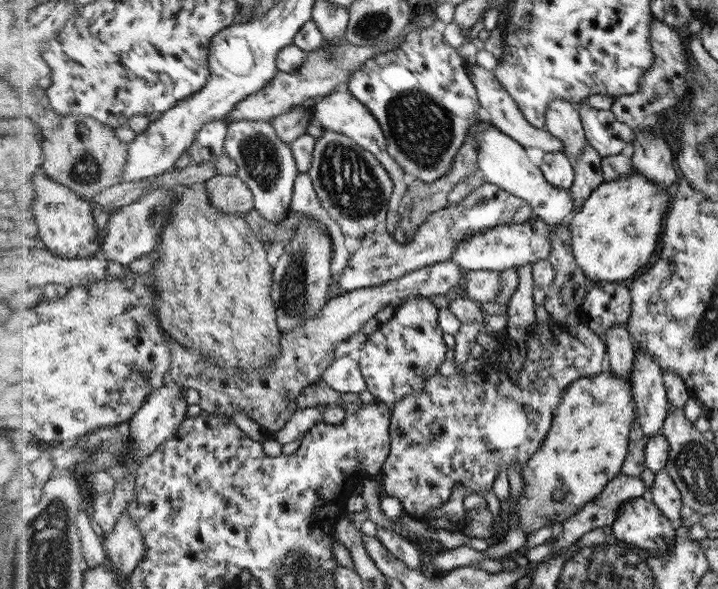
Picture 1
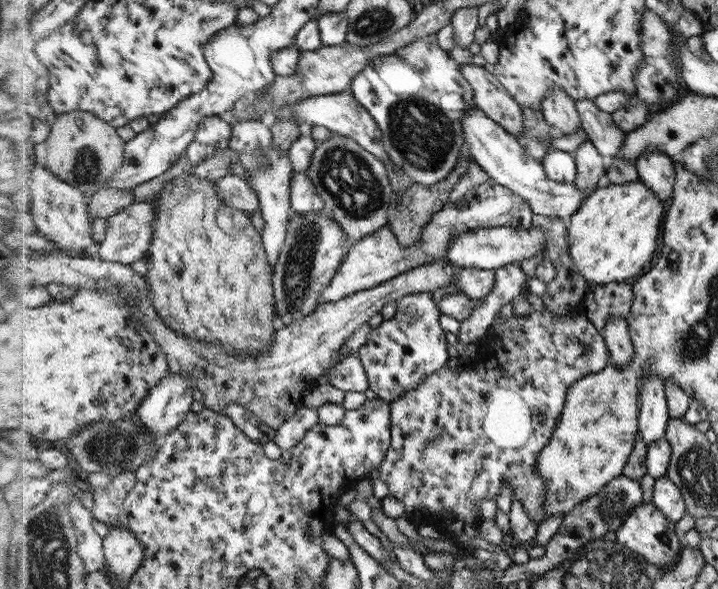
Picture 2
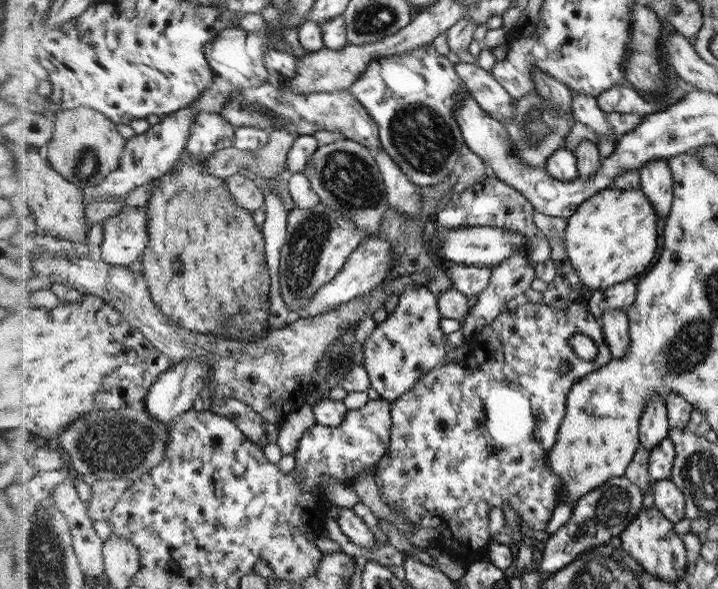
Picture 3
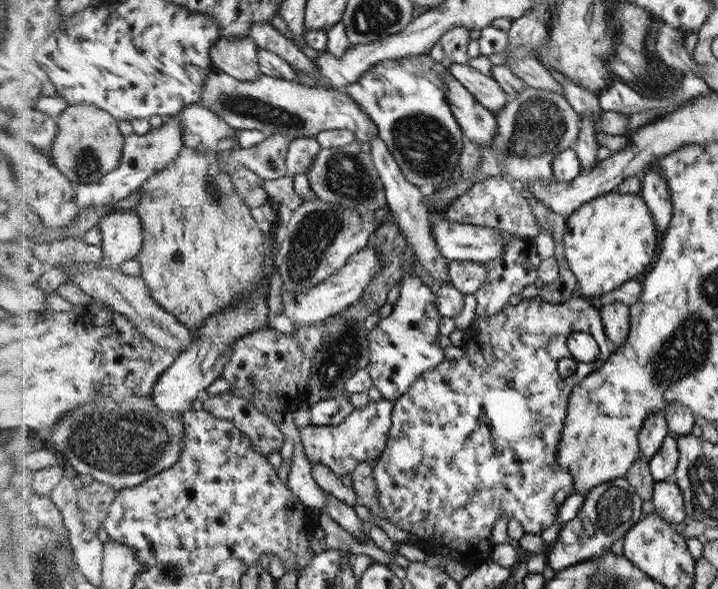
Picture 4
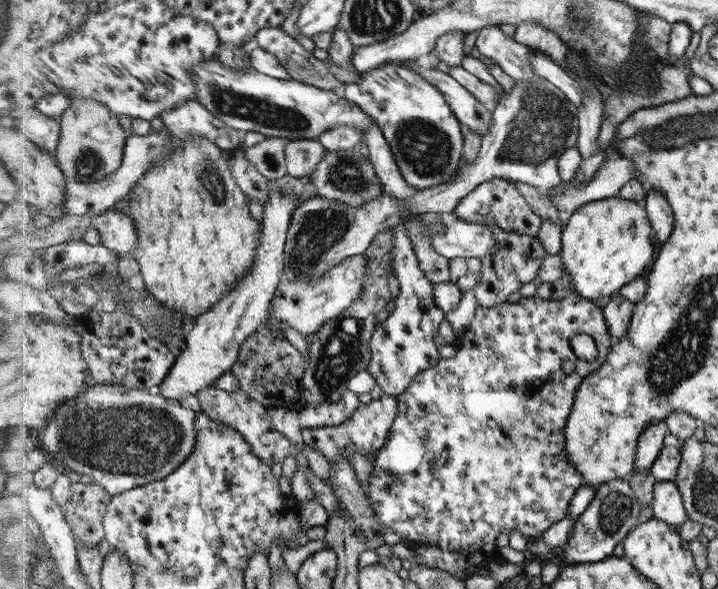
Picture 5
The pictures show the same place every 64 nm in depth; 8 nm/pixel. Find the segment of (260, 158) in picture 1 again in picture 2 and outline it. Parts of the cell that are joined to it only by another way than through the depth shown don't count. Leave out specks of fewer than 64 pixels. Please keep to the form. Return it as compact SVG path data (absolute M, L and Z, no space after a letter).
M248 120L248 122L235 124L230 148L240 154L242 166L246 170L245 178L250 179L260 193L261 212L266 220L265 231L262 232L265 250L266 254L269 254L270 266L276 267L281 249L285 244L288 221L291 220L293 213L290 201L290 181L294 175L292 162L288 158L288 152L282 152L272 144L272 132L268 121Z

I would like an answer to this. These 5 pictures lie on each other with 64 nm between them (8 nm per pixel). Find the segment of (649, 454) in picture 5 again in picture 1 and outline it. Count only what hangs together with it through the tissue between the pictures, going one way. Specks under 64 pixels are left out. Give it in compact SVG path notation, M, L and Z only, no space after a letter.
M643 349L637 352L632 370L632 394L636 402L637 422L648 439L662 432L668 416L668 392L656 358Z

